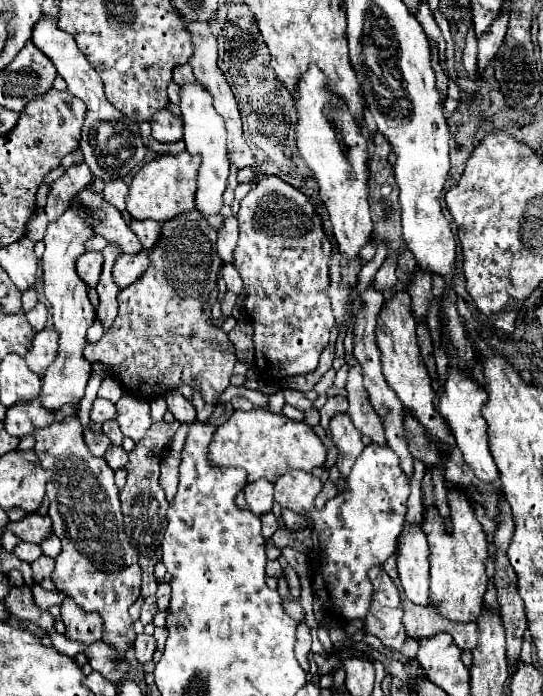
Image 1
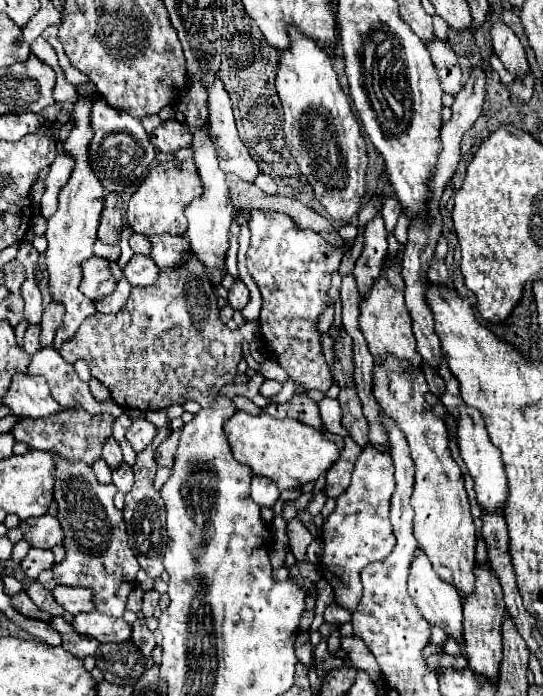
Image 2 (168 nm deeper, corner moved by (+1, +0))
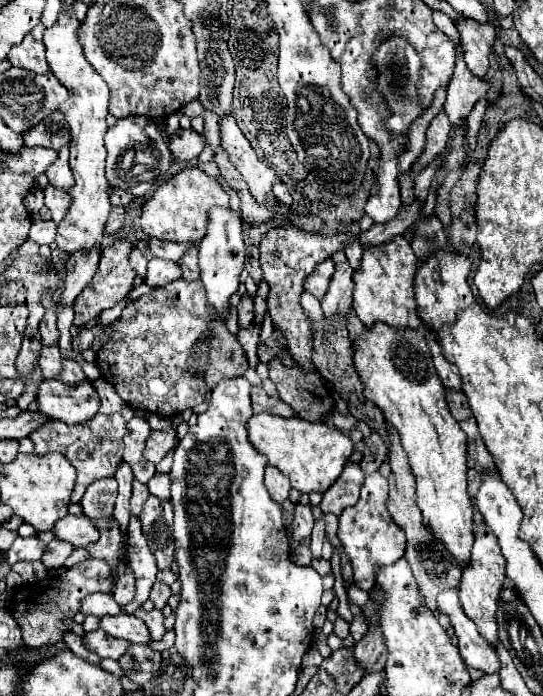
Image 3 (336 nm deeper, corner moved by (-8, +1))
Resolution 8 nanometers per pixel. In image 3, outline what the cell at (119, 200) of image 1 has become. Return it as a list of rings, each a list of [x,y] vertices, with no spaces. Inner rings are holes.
[[[115,206],[113,210],[111,210],[111,216],[109,216],[109,222],[107,222],[107,232],[109,234],[113,234],[113,232],[117,232],[121,226],[123,226],[123,218],[125,218],[125,208],[121,208],[121,206]]]

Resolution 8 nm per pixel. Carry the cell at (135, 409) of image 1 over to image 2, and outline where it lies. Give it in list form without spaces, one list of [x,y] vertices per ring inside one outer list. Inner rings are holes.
[[[138,419],[138,421],[134,421],[132,427],[128,429],[126,439],[130,441],[132,449],[138,453],[138,451],[146,449],[146,447],[152,443],[152,439],[156,437],[156,433],[158,433],[158,429],[156,429],[150,421],[146,421],[146,419]]]

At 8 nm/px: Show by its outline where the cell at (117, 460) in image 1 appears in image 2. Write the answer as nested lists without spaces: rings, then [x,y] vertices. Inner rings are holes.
[[[122,463],[122,465],[112,473],[112,483],[116,485],[118,491],[122,491],[122,493],[126,495],[126,493],[132,489],[132,485],[134,485],[134,475],[132,475],[130,465]]]

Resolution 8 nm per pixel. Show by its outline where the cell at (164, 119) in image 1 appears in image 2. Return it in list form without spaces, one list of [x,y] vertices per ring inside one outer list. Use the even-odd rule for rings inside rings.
[[[176,119],[164,121],[160,123],[160,127],[156,127],[150,135],[152,145],[162,151],[162,153],[170,153],[174,155],[178,149],[186,149],[192,143],[192,133],[188,131],[188,127],[184,127],[182,123],[178,123]]]

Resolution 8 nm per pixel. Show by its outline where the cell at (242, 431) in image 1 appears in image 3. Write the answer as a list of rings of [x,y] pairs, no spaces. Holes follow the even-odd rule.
[[[255,414],[247,422],[249,442],[259,454],[267,456],[267,462],[281,470],[291,480],[297,492],[325,492],[341,474],[349,456],[353,454],[353,442],[347,434],[333,430],[325,424],[307,422],[297,416],[281,418],[273,414]]]

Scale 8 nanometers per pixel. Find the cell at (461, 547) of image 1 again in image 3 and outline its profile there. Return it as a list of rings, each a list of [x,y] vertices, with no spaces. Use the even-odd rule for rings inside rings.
[[[379,324],[377,328],[365,330],[355,340],[355,370],[365,384],[365,398],[377,404],[385,420],[391,422],[399,436],[401,444],[407,452],[409,466],[415,474],[417,482],[417,506],[423,512],[423,522],[429,532],[441,540],[447,552],[455,558],[455,564],[463,570],[469,566],[471,560],[471,546],[473,546],[473,506],[467,494],[467,436],[461,430],[459,422],[451,416],[447,402],[445,402],[445,388],[435,372],[431,352],[425,342],[427,328],[417,330],[395,330],[387,324]]]

